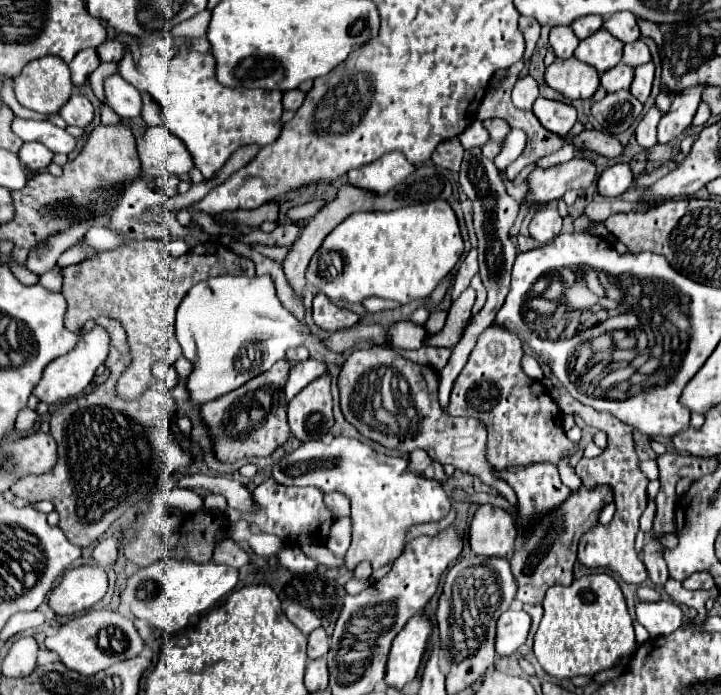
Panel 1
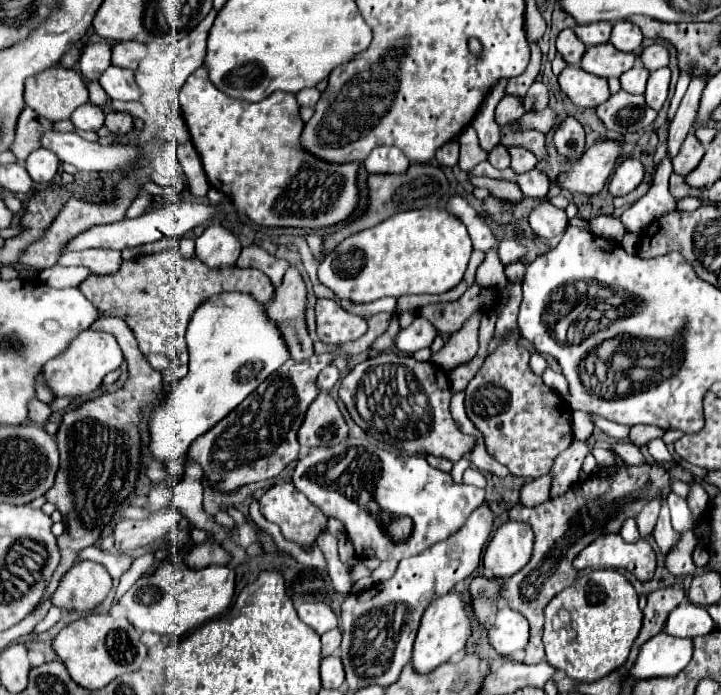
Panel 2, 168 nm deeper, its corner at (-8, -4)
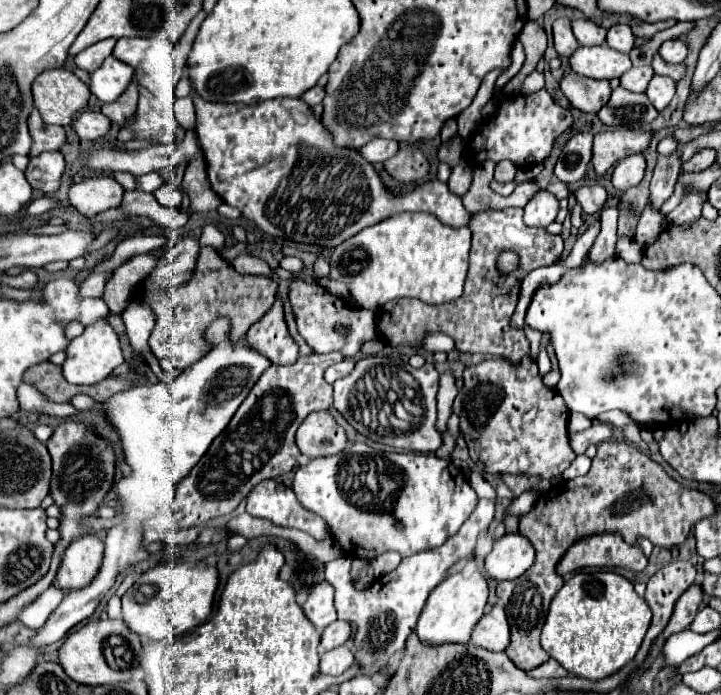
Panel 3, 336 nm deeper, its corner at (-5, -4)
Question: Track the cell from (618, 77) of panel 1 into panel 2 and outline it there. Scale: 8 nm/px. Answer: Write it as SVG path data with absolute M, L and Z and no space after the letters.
M635 65L629 71L625 71L625 75L621 77L621 87L627 93L643 93L647 77L649 77L649 71L643 65Z

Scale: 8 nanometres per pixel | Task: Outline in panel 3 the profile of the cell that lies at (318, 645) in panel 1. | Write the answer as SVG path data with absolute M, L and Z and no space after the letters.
M336 621L328 629L324 629L320 645L322 645L324 651L330 651L330 649L336 649L336 647L344 645L350 639L350 635L352 635L350 625L346 621Z

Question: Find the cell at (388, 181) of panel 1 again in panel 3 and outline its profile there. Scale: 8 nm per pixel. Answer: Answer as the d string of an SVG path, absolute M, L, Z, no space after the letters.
M372 139L370 143L366 143L360 153L364 155L366 161L370 163L382 163L392 159L392 155L396 155L398 151L398 143L396 141L388 141L388 139Z

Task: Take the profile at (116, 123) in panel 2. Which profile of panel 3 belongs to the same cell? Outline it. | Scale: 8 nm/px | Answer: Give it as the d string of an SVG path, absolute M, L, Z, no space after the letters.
M132 81L128 85L128 89L114 101L108 105L102 105L102 113L116 125L126 125L134 113L136 113L136 105L138 105L138 89L136 89L136 81Z

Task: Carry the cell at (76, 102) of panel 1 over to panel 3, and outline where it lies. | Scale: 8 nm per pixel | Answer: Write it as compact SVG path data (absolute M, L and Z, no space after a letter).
M84 111L76 123L74 123L76 133L80 135L80 139L86 141L96 141L100 137L104 137L110 129L110 121L106 115L102 115L100 111Z

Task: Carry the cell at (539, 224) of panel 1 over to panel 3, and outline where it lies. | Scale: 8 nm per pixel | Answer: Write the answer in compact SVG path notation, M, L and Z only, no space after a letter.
M538 191L524 207L524 223L528 227L548 227L558 215L558 199L548 191Z

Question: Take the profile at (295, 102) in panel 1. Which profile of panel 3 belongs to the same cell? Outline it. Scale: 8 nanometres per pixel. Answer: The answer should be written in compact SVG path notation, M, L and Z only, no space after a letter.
M318 85L312 87L312 89L308 89L308 91L302 95L302 101L306 101L310 107L322 103L322 99L324 99L324 89L318 87Z

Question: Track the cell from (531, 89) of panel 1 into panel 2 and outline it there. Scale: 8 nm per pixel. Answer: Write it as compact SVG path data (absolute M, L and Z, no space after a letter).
M535 81L529 87L527 95L525 95L525 101L523 101L525 109L527 111L537 111L539 107L547 107L547 103L549 103L549 89L547 89L547 85L541 83L541 81Z

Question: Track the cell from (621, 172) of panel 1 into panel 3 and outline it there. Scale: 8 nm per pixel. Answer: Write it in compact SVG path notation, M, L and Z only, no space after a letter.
M640 153L630 155L626 159L622 159L612 173L612 185L620 191L626 191L630 187L636 187L642 177L644 177L644 169L646 169L646 161Z

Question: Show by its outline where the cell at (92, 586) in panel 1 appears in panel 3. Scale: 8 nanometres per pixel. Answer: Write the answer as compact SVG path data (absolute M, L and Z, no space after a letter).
M84 535L76 539L64 551L58 575L54 579L54 587L70 593L76 589L88 587L96 577L96 569L100 569L104 555L104 543L94 535Z

